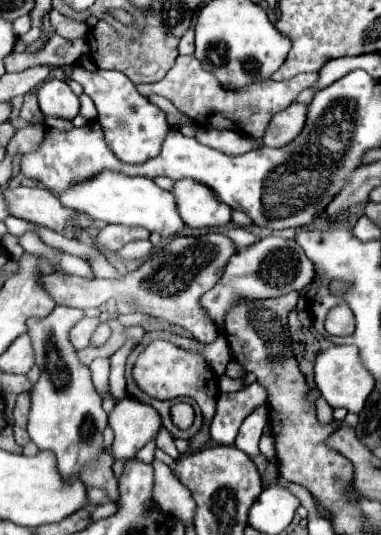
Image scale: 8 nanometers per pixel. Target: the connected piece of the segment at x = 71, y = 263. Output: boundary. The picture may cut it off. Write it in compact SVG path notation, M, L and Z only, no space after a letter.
M61 251L61 255L59 255L59 267L61 267L61 271L65 271L65 273L69 273L69 275L93 277L93 271L91 271L91 267L89 267L87 261L83 261L81 257L63 253L63 251Z

